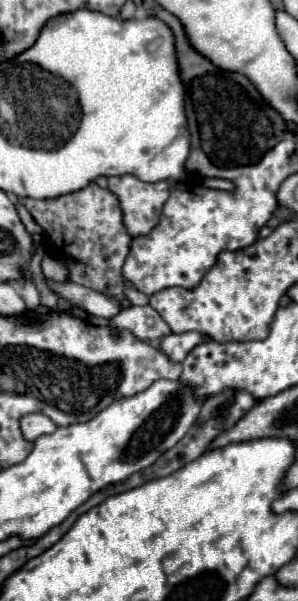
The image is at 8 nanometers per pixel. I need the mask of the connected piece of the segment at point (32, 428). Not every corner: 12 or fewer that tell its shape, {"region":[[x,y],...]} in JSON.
{"region":[[41,412],[21,418],[27,440],[55,432],[55,424]]}

